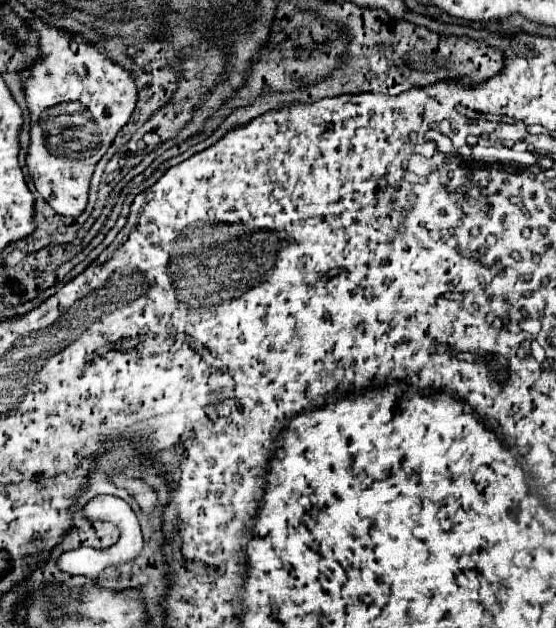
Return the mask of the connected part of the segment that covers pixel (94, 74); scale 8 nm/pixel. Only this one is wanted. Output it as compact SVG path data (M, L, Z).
M41 24L37 26L37 32L41 34L41 62L37 62L33 70L25 70L25 74L21 74L33 122L27 172L31 174L37 192L51 204L57 214L75 218L85 212L89 198L89 182L95 164L105 156L117 132L129 122L135 110L137 86L129 70L115 64L105 50L91 46L85 38L79 38L79 46L73 52L69 44L69 34L61 32L57 26Z

